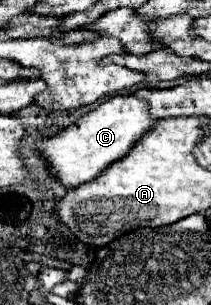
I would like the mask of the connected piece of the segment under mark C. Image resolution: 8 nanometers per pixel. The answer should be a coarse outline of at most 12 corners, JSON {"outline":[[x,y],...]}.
{"outline":[[114,95],[34,151],[76,187],[124,157],[154,123]]}

